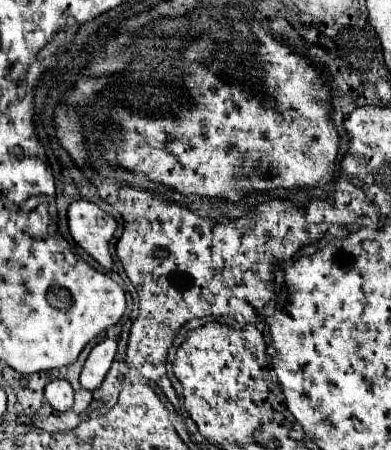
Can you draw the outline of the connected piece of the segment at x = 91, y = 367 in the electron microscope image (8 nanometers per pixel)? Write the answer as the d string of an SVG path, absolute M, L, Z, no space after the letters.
M102 340L100 344L96 344L80 372L80 384L86 390L96 390L100 388L100 384L104 382L112 360L116 356L116 342L114 340Z

